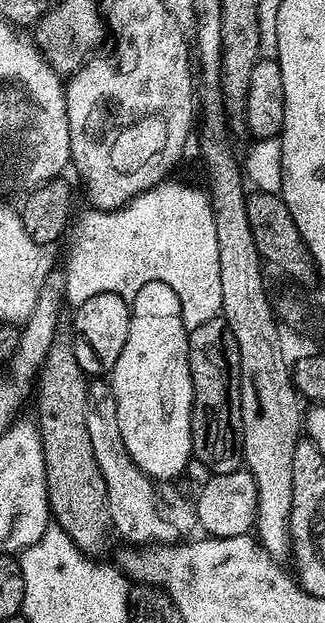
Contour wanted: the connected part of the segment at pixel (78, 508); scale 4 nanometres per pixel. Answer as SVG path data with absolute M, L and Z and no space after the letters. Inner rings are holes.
M55 342L38 371L38 433L42 435L42 453L46 467L46 497L53 523L64 529L68 538L87 556L94 558L106 548L106 530L111 527L108 490L104 475L93 457L88 438L85 410L88 376L78 365L69 343Z

